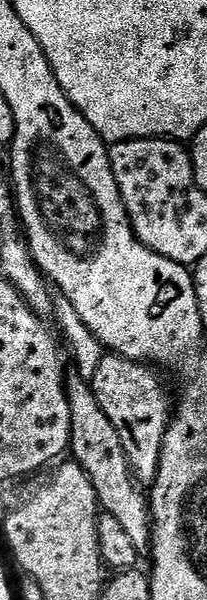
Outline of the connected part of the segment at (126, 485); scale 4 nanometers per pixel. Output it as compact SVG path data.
M80 375L69 377L66 393L72 410L69 455L73 463L79 464L88 474L88 478L92 478L92 486L98 495L101 511L112 514L112 518L116 518L116 522L120 522L120 527L128 533L128 538L132 538L132 546L136 546L138 553L145 553L152 544L150 505L147 493L140 487L139 481L132 478L130 463L120 442L120 434L116 426L108 422L100 402L96 402L93 387Z

